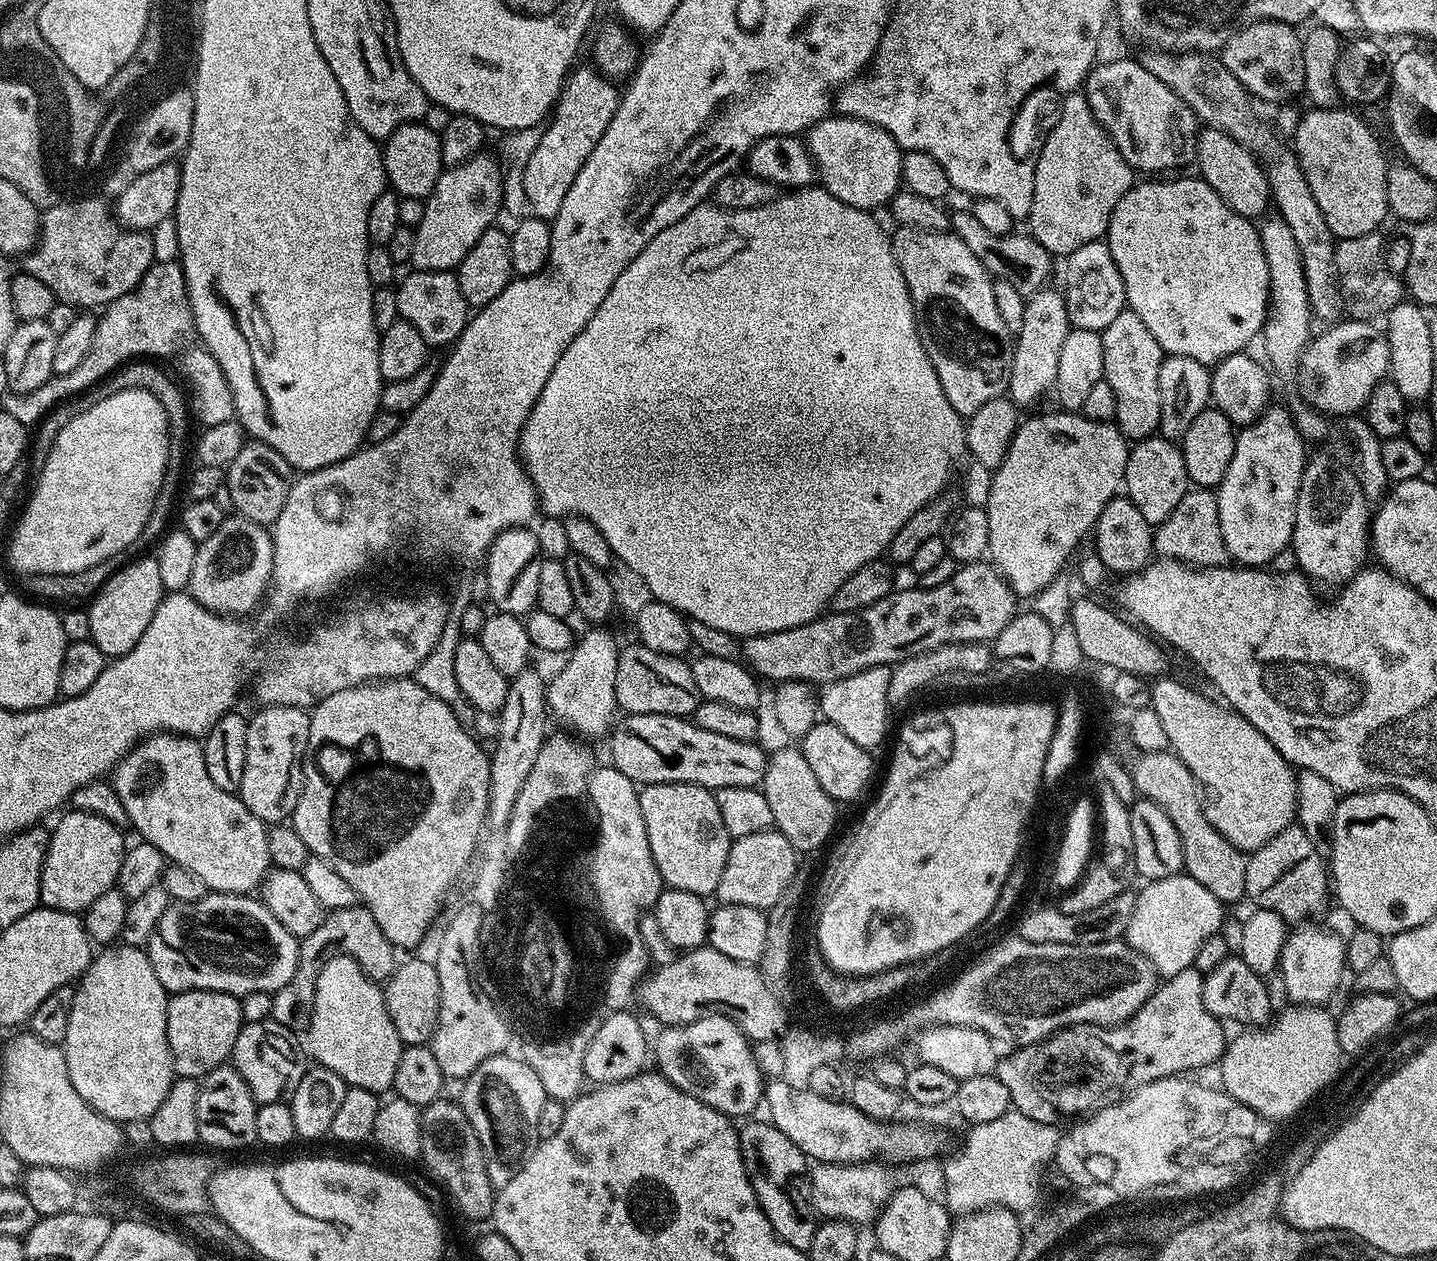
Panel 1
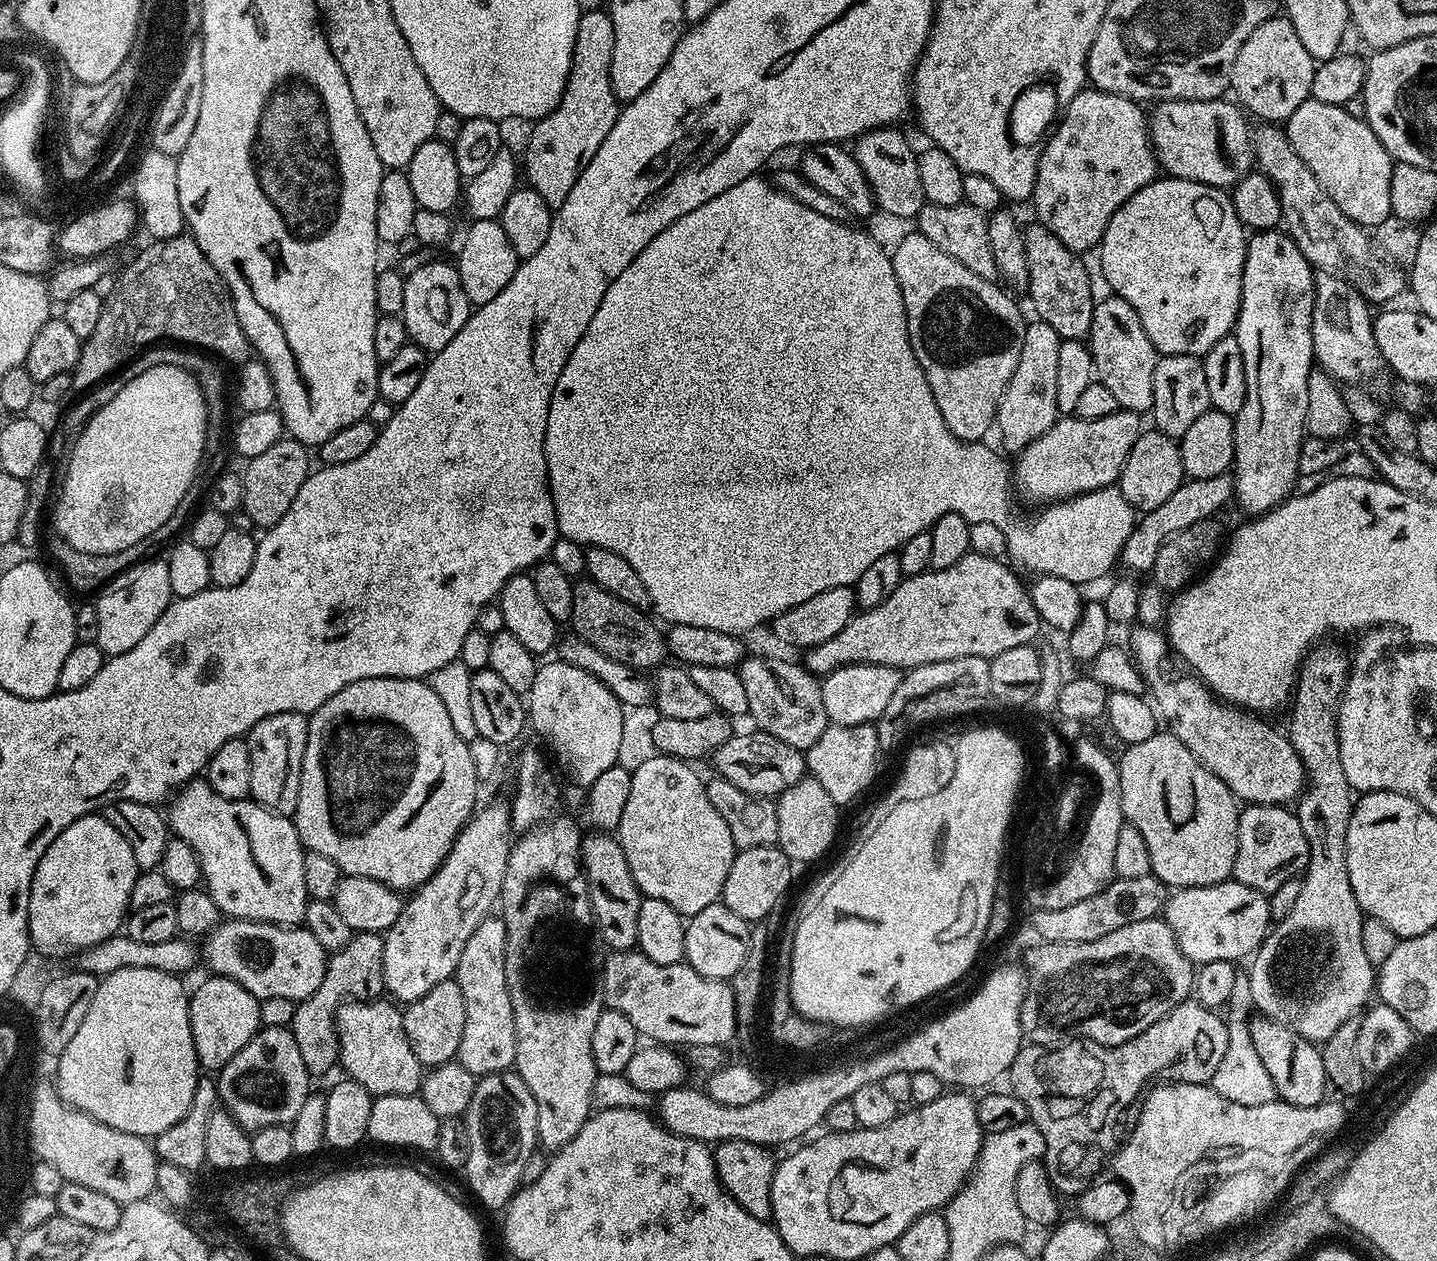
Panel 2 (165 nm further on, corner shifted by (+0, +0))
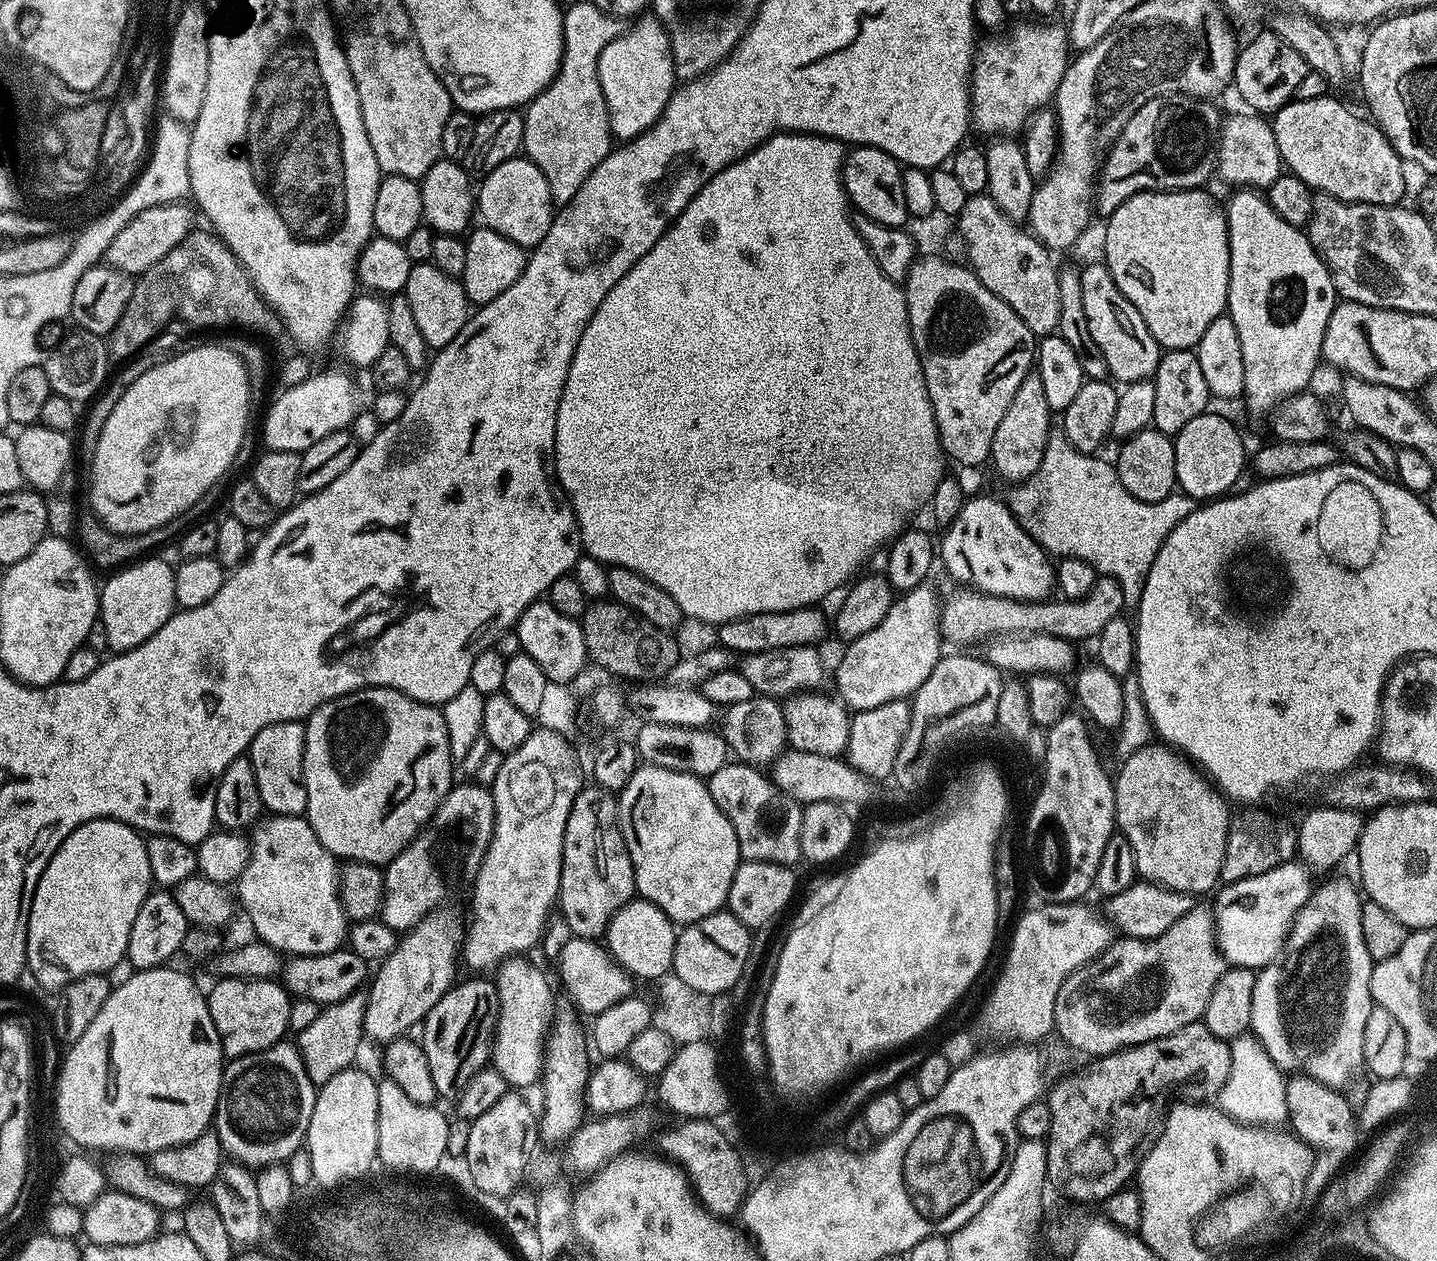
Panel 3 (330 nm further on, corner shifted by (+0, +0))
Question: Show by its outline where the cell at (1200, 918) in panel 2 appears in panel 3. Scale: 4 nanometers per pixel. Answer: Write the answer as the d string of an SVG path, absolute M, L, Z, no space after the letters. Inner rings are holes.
M1291 859L1266 874L1224 884L1215 893L1216 945L1231 967L1259 970L1280 954L1298 910L1312 897L1311 875L1307 864Z

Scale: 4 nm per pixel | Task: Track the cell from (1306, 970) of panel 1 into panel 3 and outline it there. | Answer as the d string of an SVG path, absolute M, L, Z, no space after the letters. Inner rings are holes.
M1336 876L1333 880L1328 880L1325 884L1320 883L1313 887L1312 897L1298 910L1294 918L1292 928L1288 931L1288 937L1284 939L1284 945L1278 956L1256 972L1256 981L1254 982L1254 1006L1250 1006L1250 1018L1252 1026L1251 1035L1262 1042L1266 1054L1285 1074L1299 1074L1309 1076L1326 1086L1340 1090L1353 1083L1357 1079L1356 1071L1364 1068L1364 1035L1366 1034L1366 1018L1370 1018L1374 1001L1372 991L1370 990L1370 978L1372 977L1373 961L1370 958L1370 950L1366 950L1366 942L1362 938L1362 892L1355 879L1347 880L1344 876Z

